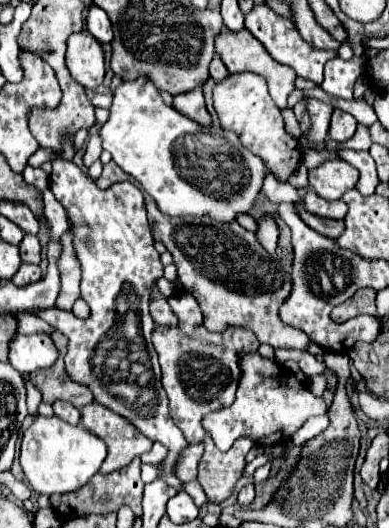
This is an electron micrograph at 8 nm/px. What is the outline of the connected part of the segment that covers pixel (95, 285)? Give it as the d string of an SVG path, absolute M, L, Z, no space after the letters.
M60 152L50 162L50 190L68 212L74 252L82 268L80 296L92 314L86 320L46 322L70 340L66 354L66 372L70 378L88 386L96 402L130 420L144 436L166 444L168 455L161 466L142 464L142 481L156 480L162 472L173 474L176 460L188 444L168 414L168 398L160 384L158 354L150 342L156 328L148 310L150 292L154 282L162 278L164 266L154 248L144 196L130 182L118 182L108 190L100 190L72 160L60 158Z

